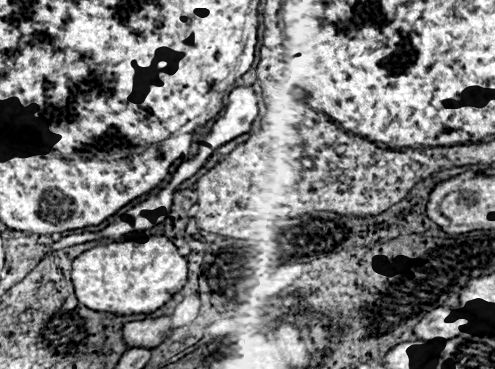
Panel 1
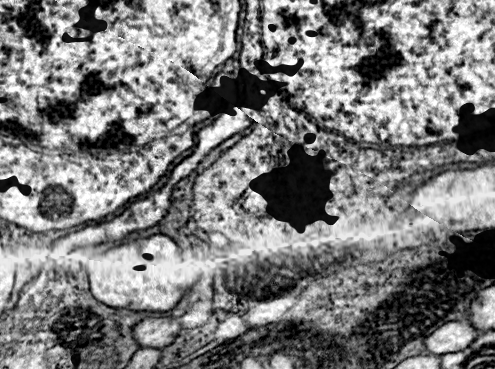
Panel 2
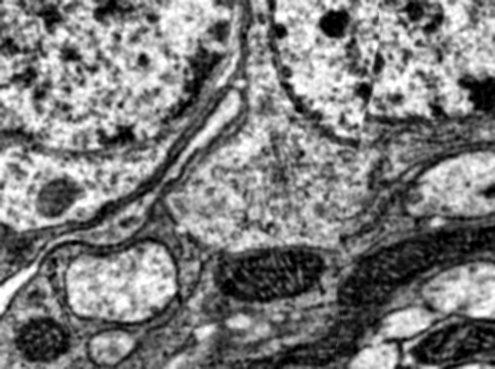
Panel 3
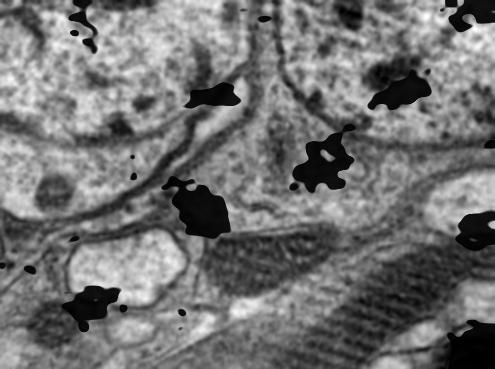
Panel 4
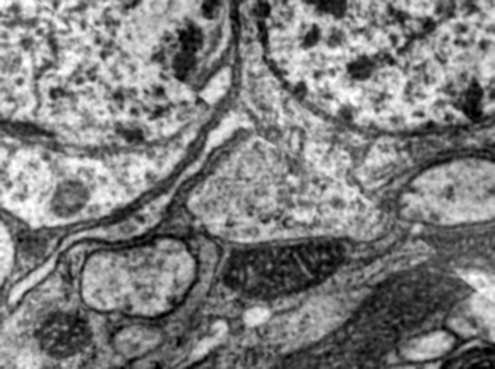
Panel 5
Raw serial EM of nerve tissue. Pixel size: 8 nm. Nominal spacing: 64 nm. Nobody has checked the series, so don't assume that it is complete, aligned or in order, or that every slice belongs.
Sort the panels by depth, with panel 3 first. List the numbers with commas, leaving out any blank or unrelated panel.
3, 5, 4, 2, 1

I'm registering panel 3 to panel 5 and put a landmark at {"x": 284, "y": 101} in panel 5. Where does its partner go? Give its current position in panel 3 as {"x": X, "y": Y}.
{"x": 297, "y": 127}

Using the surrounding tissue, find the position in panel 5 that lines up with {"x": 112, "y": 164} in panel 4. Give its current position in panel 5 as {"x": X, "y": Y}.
{"x": 126, "y": 174}

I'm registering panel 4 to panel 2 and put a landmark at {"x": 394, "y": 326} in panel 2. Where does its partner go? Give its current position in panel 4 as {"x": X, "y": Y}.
{"x": 376, "y": 321}

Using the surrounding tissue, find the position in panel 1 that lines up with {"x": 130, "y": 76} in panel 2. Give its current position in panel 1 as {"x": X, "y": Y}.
{"x": 127, "y": 78}

